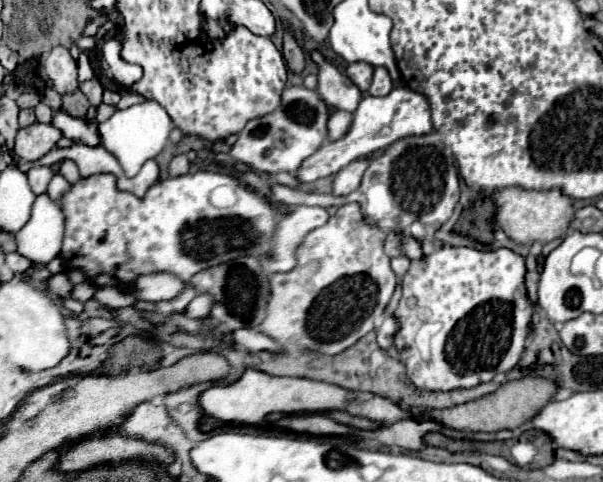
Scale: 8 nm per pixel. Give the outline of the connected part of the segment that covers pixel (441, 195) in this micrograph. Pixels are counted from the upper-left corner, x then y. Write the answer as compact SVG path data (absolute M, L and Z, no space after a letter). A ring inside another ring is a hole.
M433 130L429 134L407 136L393 142L381 156L377 156L369 164L363 174L361 186L345 198L335 198L331 194L309 194L291 186L271 184L269 200L273 204L309 204L323 208L357 202L369 224L375 224L387 232L407 230L415 220L419 220L421 224L443 224L451 218L453 208L459 202L459 172L451 148L447 148L443 142L443 134L439 134L439 130Z

